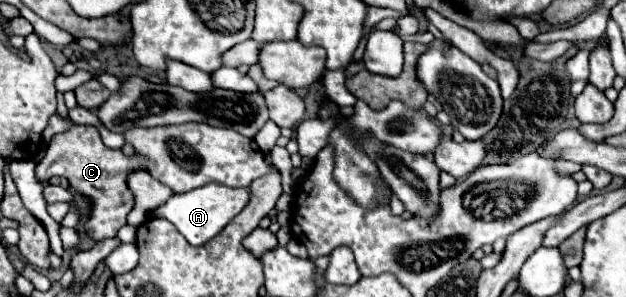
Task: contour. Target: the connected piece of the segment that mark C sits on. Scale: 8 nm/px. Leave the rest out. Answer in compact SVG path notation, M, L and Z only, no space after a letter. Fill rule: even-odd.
M75 126L75 130L67 130L51 138L43 160L35 168L35 176L39 182L47 182L51 176L63 176L77 192L89 196L93 200L93 212L85 224L85 230L91 238L103 240L117 236L117 230L125 224L125 218L135 204L133 194L127 190L125 178L137 168L145 168L143 158L137 154L133 158L125 158L121 150L107 148L95 126Z

